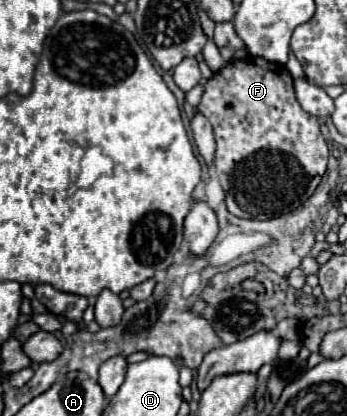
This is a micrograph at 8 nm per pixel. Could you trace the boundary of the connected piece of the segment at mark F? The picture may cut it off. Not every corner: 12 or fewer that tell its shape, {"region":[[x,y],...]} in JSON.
{"region":[[252,55],[206,83],[232,215],[294,211],[326,173],[318,117]]}

